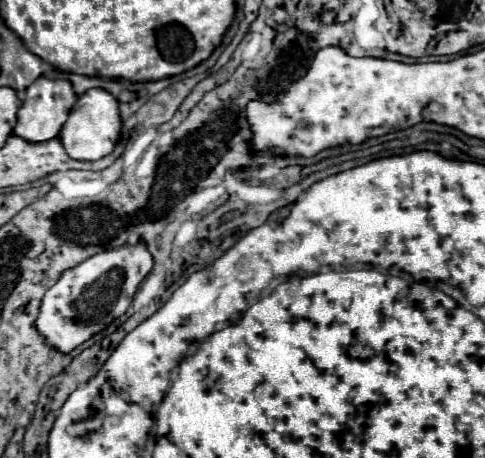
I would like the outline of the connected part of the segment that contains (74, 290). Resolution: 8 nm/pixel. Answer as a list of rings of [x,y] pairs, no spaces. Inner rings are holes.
[[[145,242],[103,250],[87,258],[75,268],[63,272],[57,284],[45,292],[37,318],[37,330],[43,334],[49,346],[61,352],[71,352],[127,312],[137,286],[151,272],[151,268],[153,256]]]

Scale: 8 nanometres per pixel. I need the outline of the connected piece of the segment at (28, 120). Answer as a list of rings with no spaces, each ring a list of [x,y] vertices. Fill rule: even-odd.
[[[43,76],[37,78],[27,88],[23,106],[17,112],[17,124],[13,128],[13,134],[27,142],[45,142],[45,140],[57,138],[75,100],[77,100],[77,94],[73,92],[69,80],[47,80]]]

